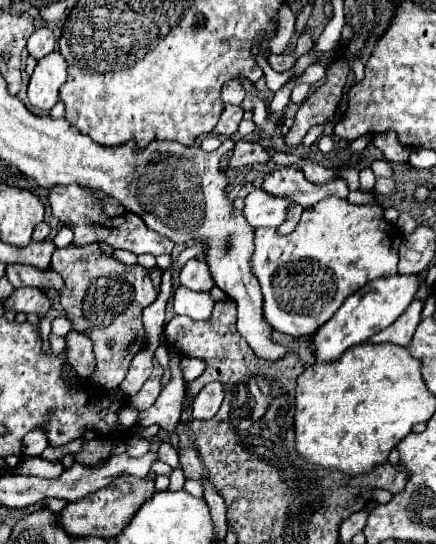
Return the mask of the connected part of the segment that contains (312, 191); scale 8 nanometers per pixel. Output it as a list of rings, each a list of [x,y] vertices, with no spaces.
[[[283,166],[283,168],[277,168],[269,174],[265,174],[263,190],[267,190],[273,196],[291,196],[291,198],[299,200],[299,204],[305,208],[309,208],[311,204],[315,204],[327,196],[347,198],[347,194],[349,194],[347,182],[341,178],[329,180],[327,184],[311,184],[305,180],[305,176],[299,168],[291,168],[291,166]]]

